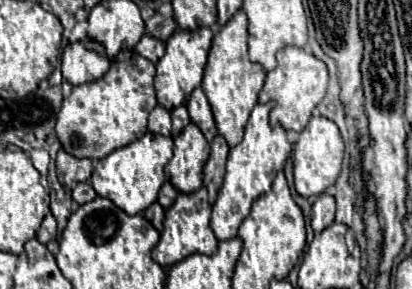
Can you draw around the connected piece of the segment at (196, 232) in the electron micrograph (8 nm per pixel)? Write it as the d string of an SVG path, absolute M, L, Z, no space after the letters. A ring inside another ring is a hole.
M202 186L192 194L178 194L176 202L166 210L166 218L164 218L164 230L160 234L160 242L154 246L152 250L152 258L168 268L176 262L180 262L182 258L200 252L200 254L214 254L218 240L210 228L210 202L208 202L208 190Z

